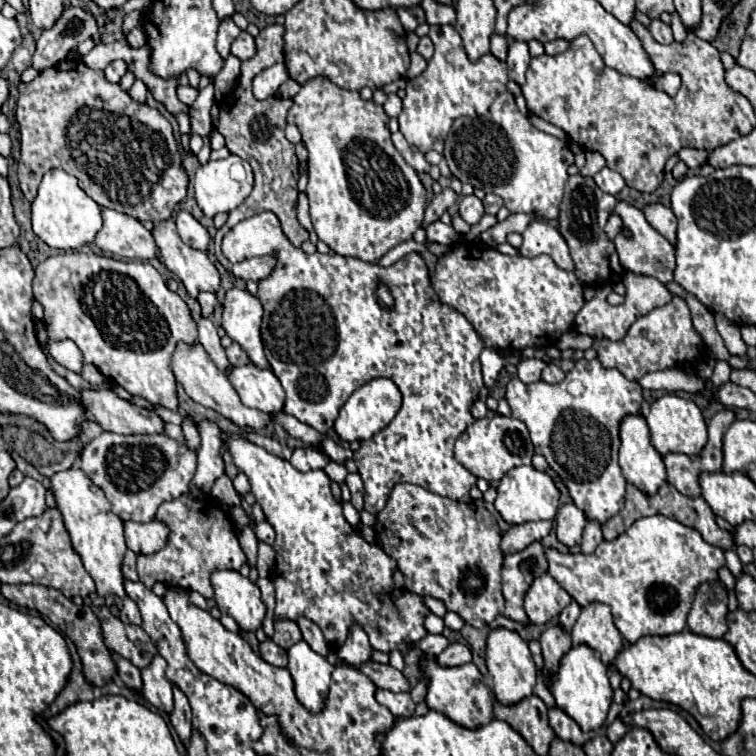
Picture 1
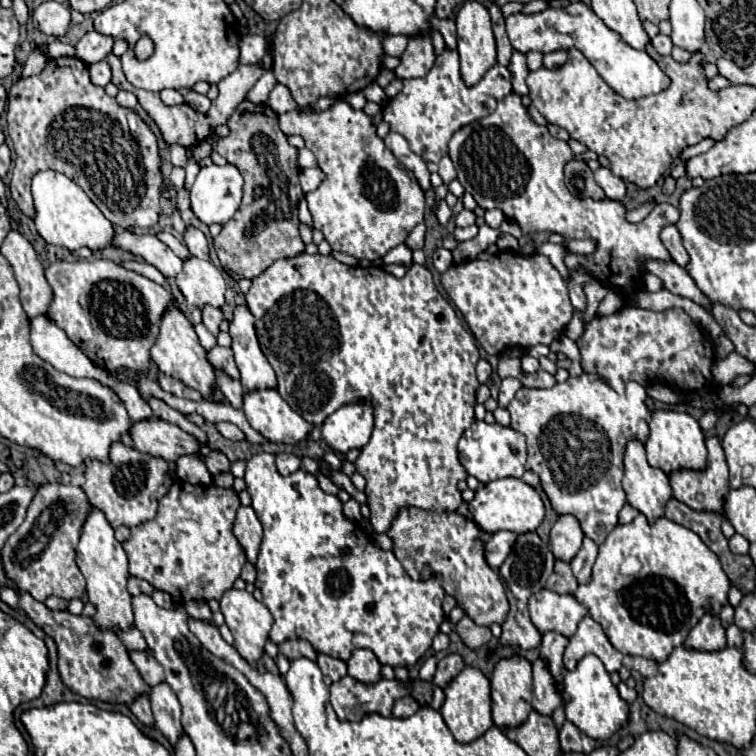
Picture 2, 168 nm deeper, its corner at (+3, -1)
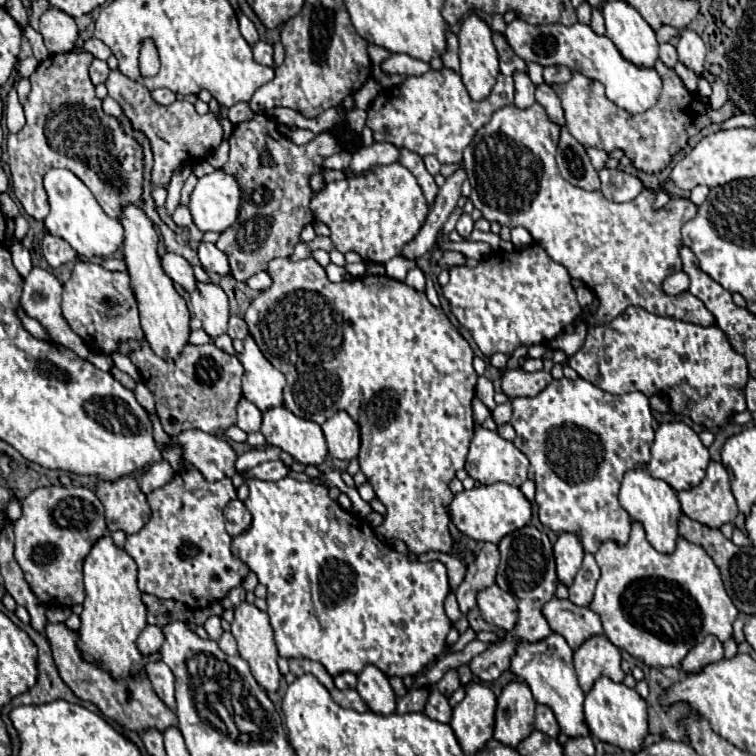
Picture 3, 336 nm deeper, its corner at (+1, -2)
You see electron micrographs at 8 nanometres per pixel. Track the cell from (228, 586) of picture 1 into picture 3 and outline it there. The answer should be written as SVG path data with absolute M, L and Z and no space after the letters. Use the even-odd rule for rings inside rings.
M243 602L243 604L239 604L235 608L235 620L231 624L231 632L233 632L235 640L237 640L237 648L239 648L241 658L249 664L251 674L259 682L259 686L265 692L277 692L281 672L277 668L279 654L277 654L277 646L273 642L273 628L269 626L269 616L265 612L261 612L257 606Z

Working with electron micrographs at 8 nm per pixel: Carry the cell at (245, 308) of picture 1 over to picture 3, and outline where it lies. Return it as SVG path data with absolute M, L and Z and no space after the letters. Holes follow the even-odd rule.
M251 336L245 338L245 352L241 354L243 374L243 396L253 402L261 412L283 406L285 376L271 366L271 362L257 350Z

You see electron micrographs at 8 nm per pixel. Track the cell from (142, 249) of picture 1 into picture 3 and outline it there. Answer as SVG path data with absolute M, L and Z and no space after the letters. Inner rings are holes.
M167 252L163 256L163 268L165 272L169 274L169 278L177 284L181 284L189 294L195 290L197 286L197 278L193 274L193 266L183 258L183 256L177 256L177 254L171 254Z

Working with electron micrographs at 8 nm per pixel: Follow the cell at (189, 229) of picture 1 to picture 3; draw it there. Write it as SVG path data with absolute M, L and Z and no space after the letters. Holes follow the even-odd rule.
M201 242L201 244L199 244L199 260L201 260L203 268L205 268L209 274L219 274L219 276L229 274L227 256L225 256L221 250L217 250L215 244Z

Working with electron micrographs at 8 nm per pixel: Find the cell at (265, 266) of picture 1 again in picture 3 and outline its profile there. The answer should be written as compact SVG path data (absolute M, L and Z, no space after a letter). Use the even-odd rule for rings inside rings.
M255 114L249 122L241 122L235 126L231 138L231 154L227 164L221 168L225 174L231 174L241 190L241 206L235 228L229 232L221 232L215 246L227 254L231 276L235 280L247 280L253 274L267 270L267 264L273 258L289 258L293 254L295 244L299 242L299 234L305 224L315 220L309 210L309 202L315 198L315 190L309 184L309 178L315 172L321 172L325 184L333 180L343 180L345 174L339 170L323 168L323 160L341 150L339 140L331 134L319 134L307 148L301 148L289 142L279 130L277 124L265 114Z

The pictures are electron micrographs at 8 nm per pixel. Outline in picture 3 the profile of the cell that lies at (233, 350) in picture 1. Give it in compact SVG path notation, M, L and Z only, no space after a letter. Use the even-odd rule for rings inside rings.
M145 338L139 340L137 350L129 352L129 358L139 368L143 384L153 392L157 414L161 418L163 430L169 436L177 436L191 428L203 430L207 434L223 434L229 426L235 426L243 376L239 358L225 354L213 342L209 342L203 346L185 344L179 358L167 362L151 350Z

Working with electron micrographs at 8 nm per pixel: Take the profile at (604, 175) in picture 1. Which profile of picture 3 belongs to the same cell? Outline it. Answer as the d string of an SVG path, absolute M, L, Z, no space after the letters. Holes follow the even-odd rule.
M603 168L599 172L599 178L601 178L603 196L613 202L631 202L645 188L637 176L627 174L619 168L615 168L615 170Z

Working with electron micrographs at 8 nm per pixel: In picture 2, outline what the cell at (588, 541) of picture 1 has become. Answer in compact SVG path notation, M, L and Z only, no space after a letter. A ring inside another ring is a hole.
M585 537L579 553L571 561L571 569L573 569L579 583L591 579L591 567L593 567L595 557L597 557L597 543L591 541L589 537Z

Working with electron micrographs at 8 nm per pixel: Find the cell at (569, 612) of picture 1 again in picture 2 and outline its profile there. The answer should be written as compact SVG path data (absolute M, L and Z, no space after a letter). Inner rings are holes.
M555 631L545 633L543 641L541 641L541 657L547 659L549 669L551 669L553 677L555 677L555 681L557 681L557 687L563 681L563 661L561 661L561 657L563 657L563 651L567 647L567 641L569 639L565 635L555 633Z

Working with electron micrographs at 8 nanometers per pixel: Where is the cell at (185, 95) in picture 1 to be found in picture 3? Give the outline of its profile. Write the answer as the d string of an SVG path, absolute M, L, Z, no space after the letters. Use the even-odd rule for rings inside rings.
M157 88L157 90L153 90L151 92L151 98L155 100L155 102L159 102L159 104L173 104L175 102L175 94L171 92L171 90L167 90L167 88Z

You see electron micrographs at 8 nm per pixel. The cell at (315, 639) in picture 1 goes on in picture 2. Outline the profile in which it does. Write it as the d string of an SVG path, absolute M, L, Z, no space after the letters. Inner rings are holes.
M317 653L317 665L321 667L327 685L331 685L331 683L335 683L335 681L339 681L341 677L347 675L347 665L341 659L329 657L325 653Z

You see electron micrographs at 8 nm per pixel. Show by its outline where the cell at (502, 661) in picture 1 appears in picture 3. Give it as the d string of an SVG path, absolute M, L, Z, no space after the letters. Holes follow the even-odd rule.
M509 682L497 700L495 740L517 748L517 744L535 730L535 706L525 682Z

